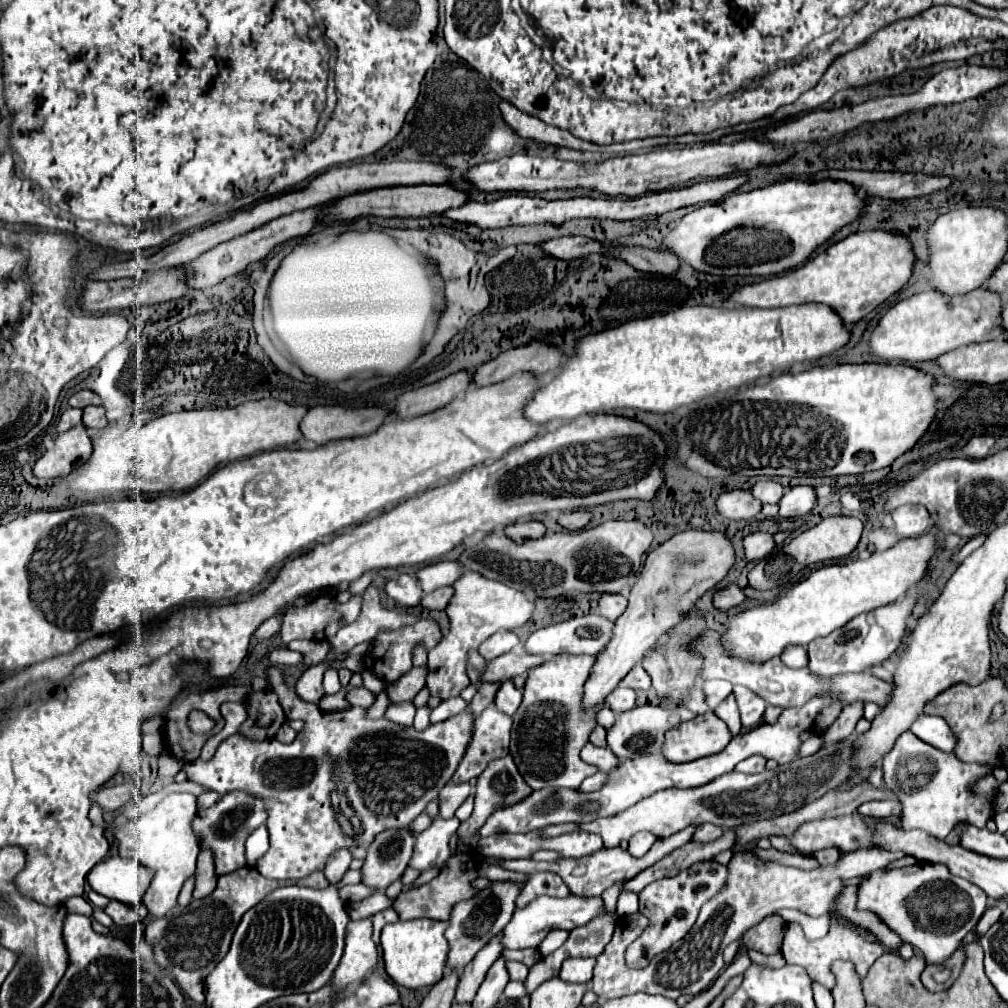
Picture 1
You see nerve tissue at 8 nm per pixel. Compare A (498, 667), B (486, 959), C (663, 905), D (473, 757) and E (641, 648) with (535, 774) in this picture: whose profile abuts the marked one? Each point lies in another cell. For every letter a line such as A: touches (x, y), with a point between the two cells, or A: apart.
A: touches (534, 667)
B: apart
C: apart
D: touches (510, 734)
E: touches (583, 689)

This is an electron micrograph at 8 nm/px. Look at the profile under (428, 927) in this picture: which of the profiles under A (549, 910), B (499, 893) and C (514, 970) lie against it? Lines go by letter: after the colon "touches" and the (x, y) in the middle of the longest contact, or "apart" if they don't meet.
A: apart
B: touches (448, 946)
C: apart

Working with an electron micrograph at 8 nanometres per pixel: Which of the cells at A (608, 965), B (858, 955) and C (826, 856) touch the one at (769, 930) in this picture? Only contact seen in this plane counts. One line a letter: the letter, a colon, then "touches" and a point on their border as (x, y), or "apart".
A: touches (756, 924)
B: touches (783, 937)
C: apart

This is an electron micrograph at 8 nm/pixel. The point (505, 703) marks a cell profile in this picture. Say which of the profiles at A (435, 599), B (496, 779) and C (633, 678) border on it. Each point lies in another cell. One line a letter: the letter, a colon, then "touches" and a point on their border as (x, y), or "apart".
A: apart
B: apart
C: apart

